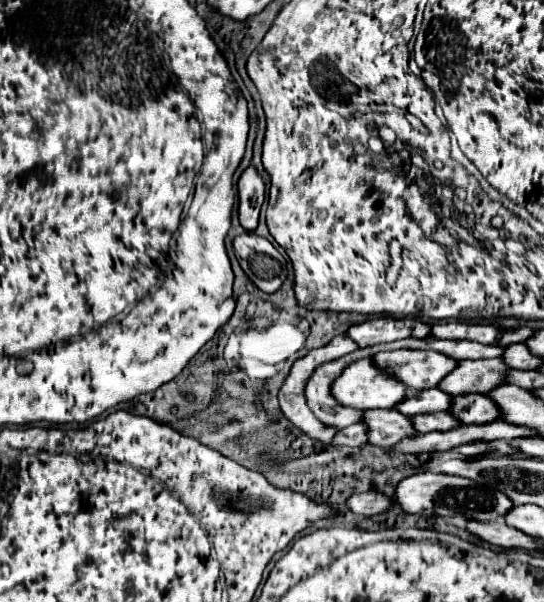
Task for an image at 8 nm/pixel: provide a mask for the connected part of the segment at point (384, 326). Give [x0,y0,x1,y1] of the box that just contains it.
[346,317,430,347]

